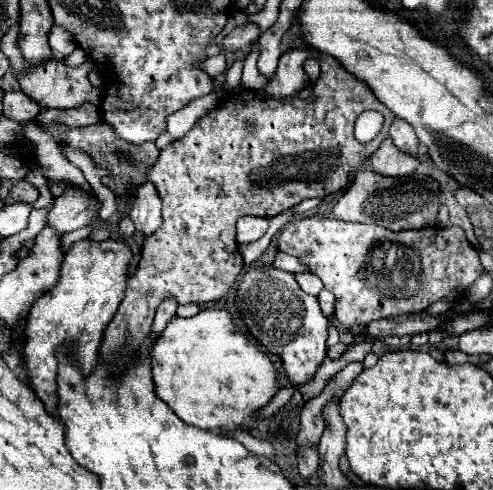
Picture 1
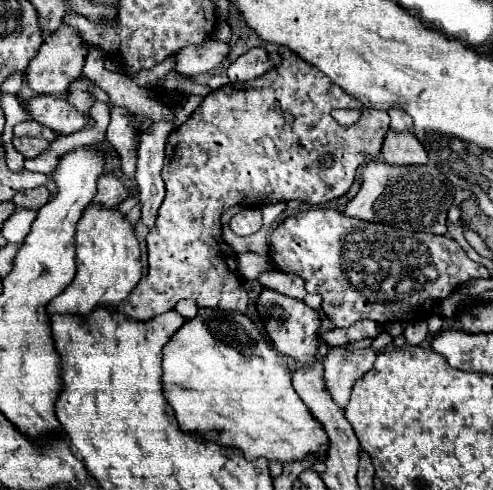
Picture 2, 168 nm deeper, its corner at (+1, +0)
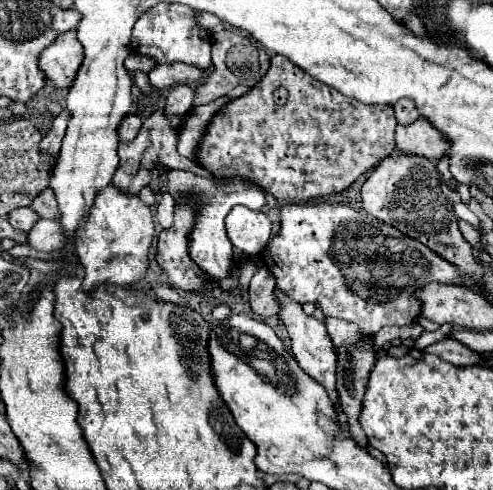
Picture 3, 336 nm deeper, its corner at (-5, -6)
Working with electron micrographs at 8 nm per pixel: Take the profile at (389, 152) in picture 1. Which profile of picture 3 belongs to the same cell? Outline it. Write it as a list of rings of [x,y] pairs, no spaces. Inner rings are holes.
[[[418,118],[410,126],[396,126],[396,148],[402,154],[420,154],[438,162],[446,154],[448,142],[428,120]]]

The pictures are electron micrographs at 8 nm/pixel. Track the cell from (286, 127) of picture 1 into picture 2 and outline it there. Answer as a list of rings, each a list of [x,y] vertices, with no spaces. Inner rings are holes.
[[[278,48],[278,54],[282,56],[282,62],[278,66],[274,66],[272,70],[268,70],[264,76],[258,76],[254,80],[248,82],[240,82],[240,84],[226,84],[214,92],[210,92],[204,102],[196,108],[196,112],[176,130],[172,130],[168,144],[166,144],[166,162],[162,168],[162,178],[166,184],[166,198],[158,210],[158,220],[156,226],[150,230],[150,234],[146,236],[146,244],[148,244],[148,274],[142,276],[142,280],[136,284],[136,288],[118,304],[118,312],[134,318],[134,320],[148,320],[154,318],[160,312],[172,310],[178,300],[184,298],[196,298],[198,300],[198,308],[220,308],[220,310],[234,310],[234,312],[246,312],[248,308],[248,294],[242,286],[242,280],[238,276],[238,264],[236,264],[236,254],[234,250],[224,244],[222,240],[222,224],[220,224],[220,216],[226,208],[236,206],[236,204],[244,204],[244,206],[252,206],[252,208],[262,208],[264,204],[270,202],[290,202],[290,200],[300,200],[306,204],[324,204],[332,198],[338,198],[342,194],[348,192],[348,188],[354,182],[356,170],[360,164],[364,164],[364,160],[376,160],[384,142],[384,136],[388,132],[388,124],[390,124],[390,116],[384,110],[372,110],[372,108],[364,108],[364,104],[360,104],[360,100],[356,100],[354,96],[348,96],[342,88],[336,88],[336,84],[332,84],[322,72],[316,72],[316,68],[310,68],[310,64],[304,64],[302,60],[296,58],[294,52],[290,52],[290,48]],[[334,108],[358,108],[362,112],[360,120],[348,128],[340,126],[334,118],[332,118],[332,110]]]

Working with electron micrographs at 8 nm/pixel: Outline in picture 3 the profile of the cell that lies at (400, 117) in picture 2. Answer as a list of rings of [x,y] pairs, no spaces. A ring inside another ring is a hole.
[[[402,98],[400,102],[394,104],[394,114],[396,114],[396,120],[398,120],[400,126],[408,126],[408,124],[416,122],[418,116],[420,116],[414,102],[408,100],[408,98]]]

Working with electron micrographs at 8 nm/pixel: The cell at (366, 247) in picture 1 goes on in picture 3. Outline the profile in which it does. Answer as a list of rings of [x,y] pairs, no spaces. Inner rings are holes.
[[[320,202],[320,204],[284,204],[284,206],[280,206],[280,232],[262,250],[262,258],[264,258],[264,262],[268,266],[268,270],[274,274],[274,278],[278,282],[276,286],[282,290],[282,294],[286,294],[288,298],[294,298],[298,304],[314,302],[314,304],[318,304],[322,308],[324,316],[332,316],[332,318],[354,322],[364,334],[370,334],[370,336],[376,334],[384,326],[406,326],[406,324],[412,324],[422,314],[422,302],[418,302],[414,298],[414,290],[420,290],[428,282],[464,284],[464,278],[462,278],[458,266],[454,266],[452,262],[446,262],[444,258],[438,258],[438,254],[434,254],[428,246],[422,246],[422,242],[418,242],[414,238],[408,238],[406,234],[402,234],[394,226],[384,224],[382,220],[366,214],[364,210],[352,210],[346,204],[326,204],[326,202]]]

